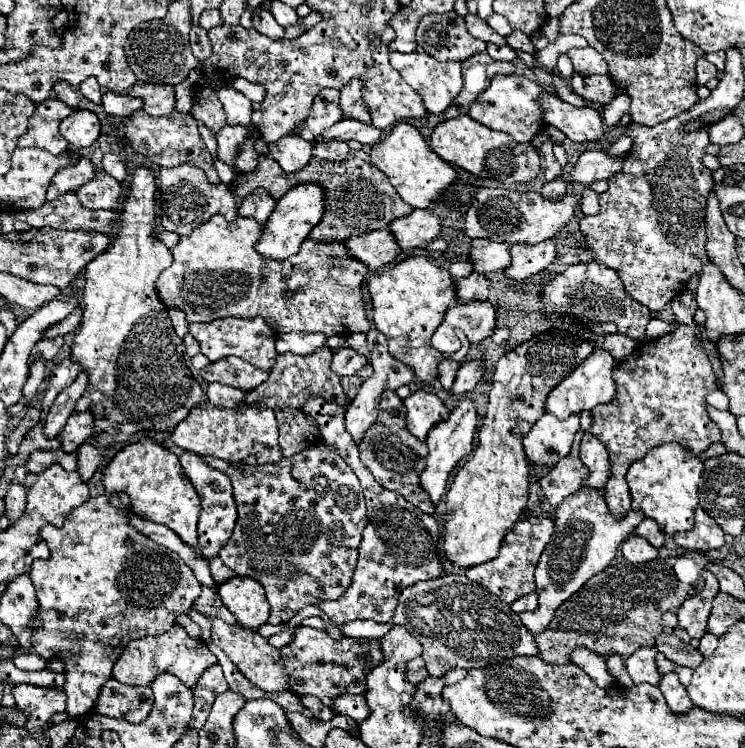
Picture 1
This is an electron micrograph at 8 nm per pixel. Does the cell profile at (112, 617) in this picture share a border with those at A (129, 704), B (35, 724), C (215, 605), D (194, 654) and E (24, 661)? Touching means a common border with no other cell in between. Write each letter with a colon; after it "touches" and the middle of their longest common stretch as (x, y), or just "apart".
A: touches (99, 691)
B: touches (66, 698)
C: touches (197, 597)
D: touches (135, 639)
E: touches (41, 657)

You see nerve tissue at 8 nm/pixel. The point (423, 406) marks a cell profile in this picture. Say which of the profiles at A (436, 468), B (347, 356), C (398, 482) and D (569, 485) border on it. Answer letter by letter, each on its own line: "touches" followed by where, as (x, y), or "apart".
A: touches (436, 424)
B: apart
C: touches (406, 424)
D: apart

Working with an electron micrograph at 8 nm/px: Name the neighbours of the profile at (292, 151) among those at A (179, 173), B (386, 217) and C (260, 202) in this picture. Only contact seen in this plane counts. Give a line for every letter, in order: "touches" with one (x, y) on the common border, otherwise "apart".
A: apart
B: touches (287, 171)
C: apart

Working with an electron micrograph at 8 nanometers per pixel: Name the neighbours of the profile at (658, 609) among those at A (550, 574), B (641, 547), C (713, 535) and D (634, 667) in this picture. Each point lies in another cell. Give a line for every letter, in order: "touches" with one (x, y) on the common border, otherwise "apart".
A: touches (569, 598)
B: touches (639, 563)
C: touches (696, 551)
D: touches (638, 649)

